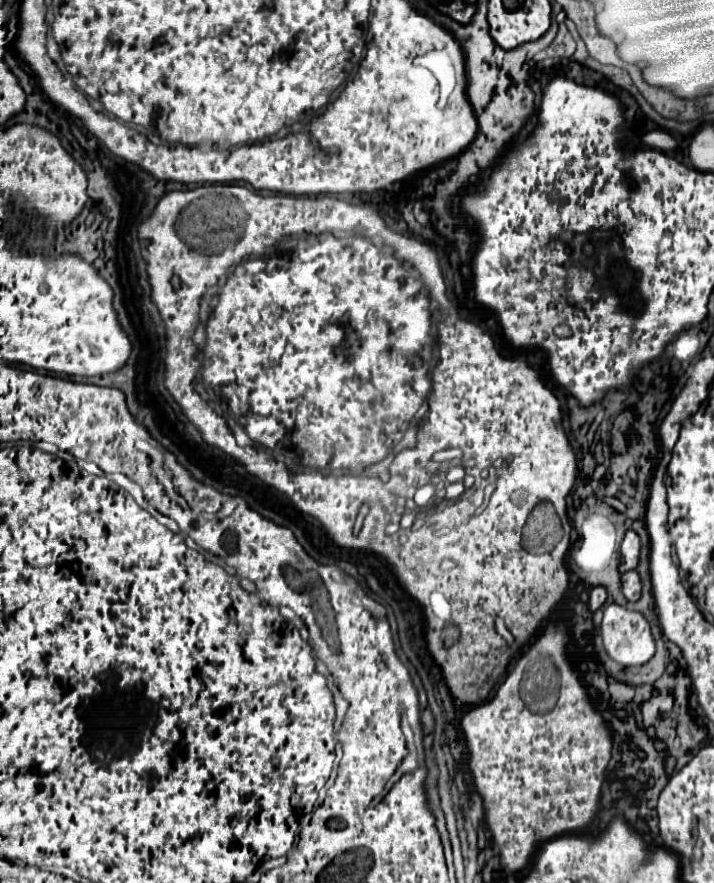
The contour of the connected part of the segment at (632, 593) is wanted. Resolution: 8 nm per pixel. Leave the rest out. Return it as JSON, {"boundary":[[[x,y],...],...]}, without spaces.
{"boundary":[[[635,570],[621,574],[621,590],[627,602],[637,602],[641,596],[641,580]]]}

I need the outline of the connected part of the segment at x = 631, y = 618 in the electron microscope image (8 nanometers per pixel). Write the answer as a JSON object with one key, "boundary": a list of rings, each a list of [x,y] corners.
{"boundary":[[[609,604],[603,612],[601,638],[607,654],[623,666],[641,666],[655,654],[655,642],[643,614],[617,604]]]}

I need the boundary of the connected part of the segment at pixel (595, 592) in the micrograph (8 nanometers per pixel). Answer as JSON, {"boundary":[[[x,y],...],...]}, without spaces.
{"boundary":[[[595,586],[595,588],[591,590],[591,594],[589,594],[589,610],[591,610],[591,612],[595,612],[597,608],[601,608],[601,606],[603,606],[603,602],[605,602],[605,598],[607,598],[605,588]]]}

